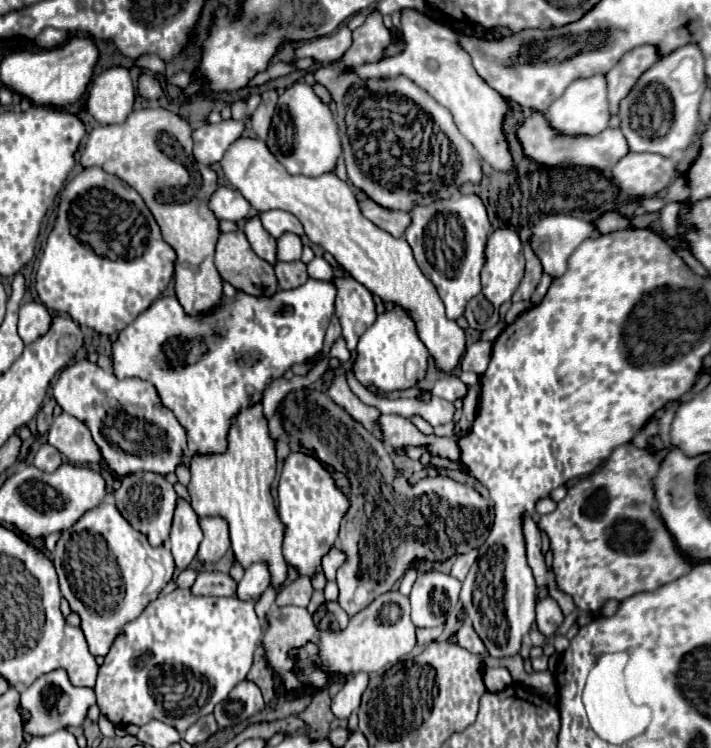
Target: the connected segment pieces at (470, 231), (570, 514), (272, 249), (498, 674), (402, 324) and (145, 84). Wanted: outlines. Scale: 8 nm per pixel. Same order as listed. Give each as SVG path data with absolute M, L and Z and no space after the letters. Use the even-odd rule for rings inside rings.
M462 195L452 197L446 201L438 201L430 207L416 207L412 209L412 225L406 231L406 241L414 251L414 259L422 273L434 283L440 299L446 305L446 317L458 319L464 315L466 303L480 293L480 269L484 265L484 241L490 235L490 221L486 215L486 207L476 195ZM436 213L442 215L456 215L464 227L464 249L424 249L424 229L432 221Z
M632 443L620 445L612 451L612 455L606 459L606 463L596 469L592 475L582 477L576 485L572 485L566 493L566 497L558 503L558 507L542 515L538 519L540 531L544 531L550 539L550 551L552 551L552 571L556 577L556 587L562 593L568 593L576 607L584 611L598 611L608 599L624 601L630 595L644 591L654 591L684 573L692 567L676 549L676 543L672 535L666 531L662 519L652 511L654 505L654 493L650 479L656 475L658 459L646 451L638 449Z
M252 215L246 219L244 233L258 257L262 257L268 263L276 261L276 239L262 227L258 215Z
M494 667L494 669L484 669L482 673L484 685L488 691L502 691L508 685L512 685L512 675L506 667Z
M400 307L378 315L376 323L368 327L368 331L360 337L358 357L354 361L354 375L362 385L376 385L380 391L394 391L394 389L410 389L414 387L426 373L428 365L428 349L418 339L416 325L408 317L408 313Z
M142 75L140 81L138 81L138 95L144 97L144 99L158 99L162 97L162 89L160 89L160 83L150 77L150 75Z

